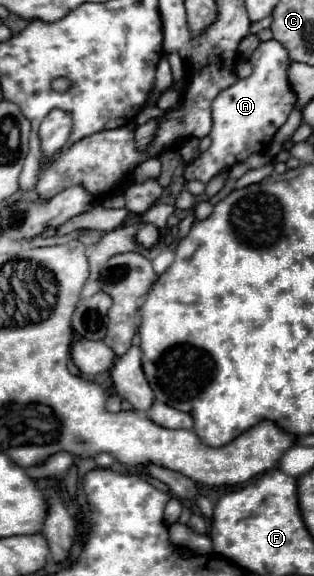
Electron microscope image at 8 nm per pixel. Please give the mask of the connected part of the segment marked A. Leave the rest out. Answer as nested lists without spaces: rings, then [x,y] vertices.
[[[275,40],[261,42],[249,62],[253,64],[253,74],[237,80],[213,100],[213,130],[209,134],[211,146],[185,168],[185,180],[201,180],[207,184],[221,170],[243,162],[255,152],[265,152],[275,132],[285,124],[289,112],[293,110],[297,96],[287,80],[287,68],[291,62],[287,62],[283,46]]]

